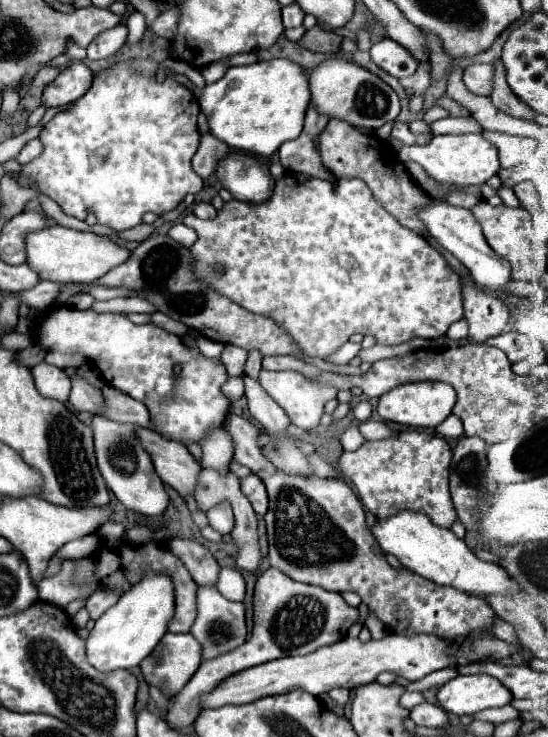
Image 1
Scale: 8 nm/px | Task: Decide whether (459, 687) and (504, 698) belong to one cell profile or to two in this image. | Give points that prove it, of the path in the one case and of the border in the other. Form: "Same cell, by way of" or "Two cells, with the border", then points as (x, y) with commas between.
Same cell, by way of (475, 692)

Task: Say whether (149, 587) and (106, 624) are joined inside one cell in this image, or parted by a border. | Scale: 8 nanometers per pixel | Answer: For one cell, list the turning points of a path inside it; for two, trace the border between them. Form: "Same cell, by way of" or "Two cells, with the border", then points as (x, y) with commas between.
Same cell, by way of (129, 601)

